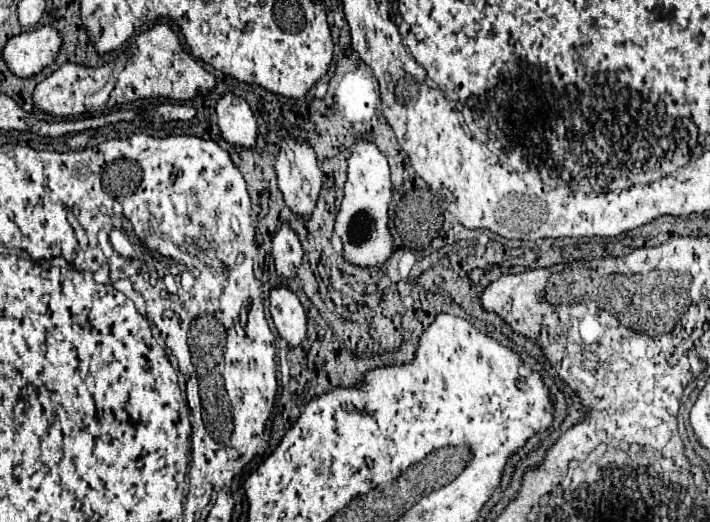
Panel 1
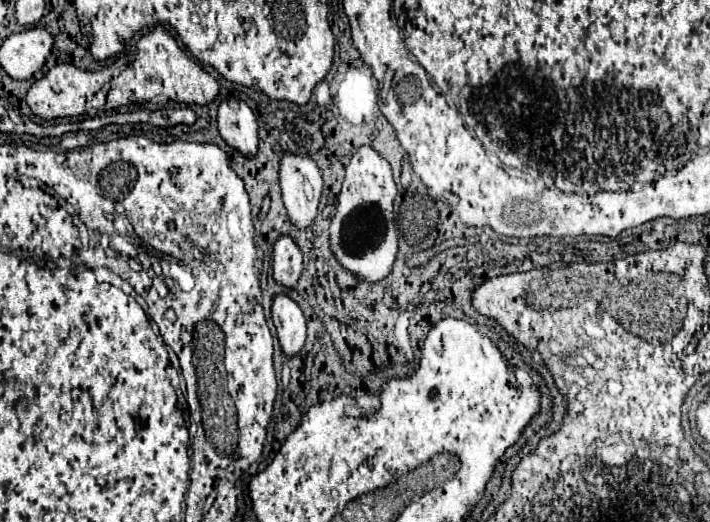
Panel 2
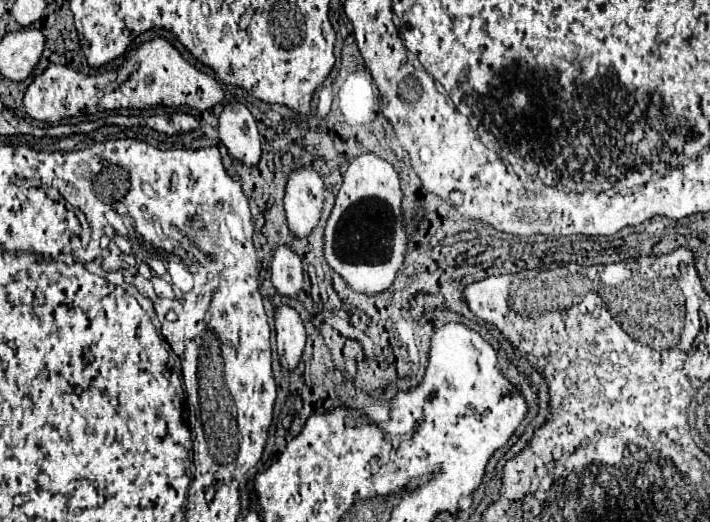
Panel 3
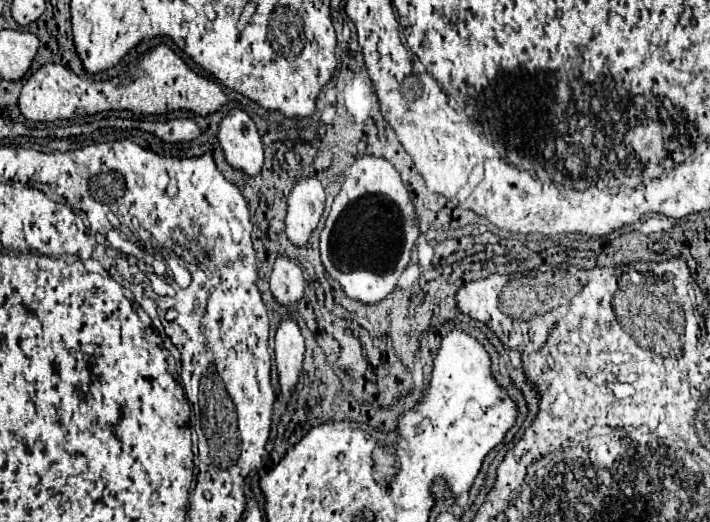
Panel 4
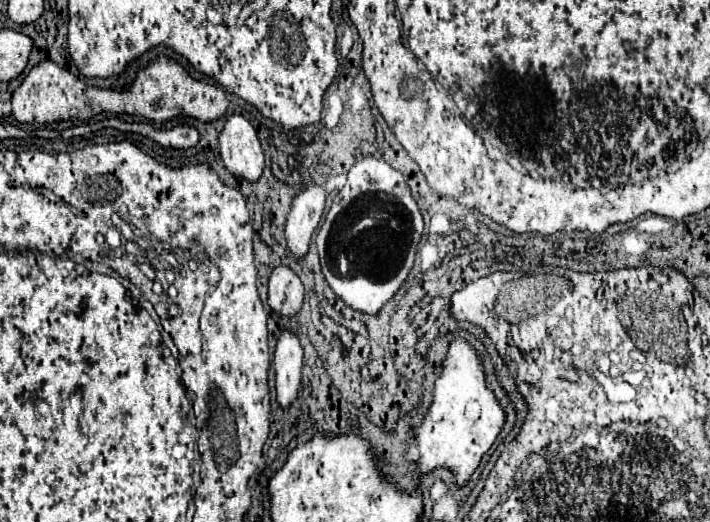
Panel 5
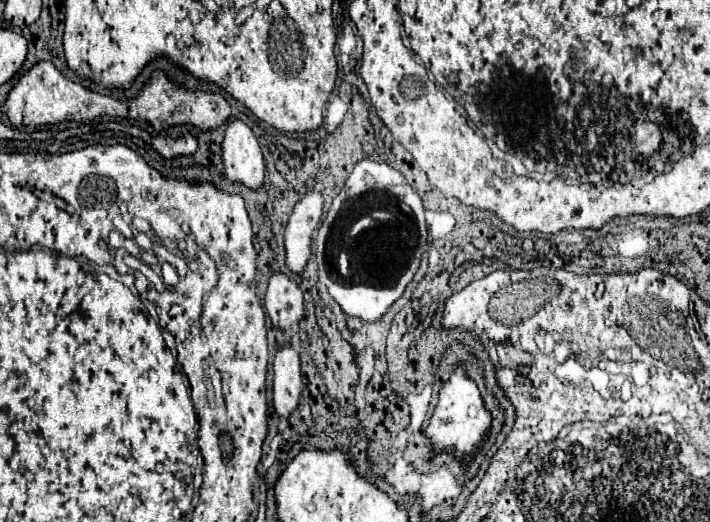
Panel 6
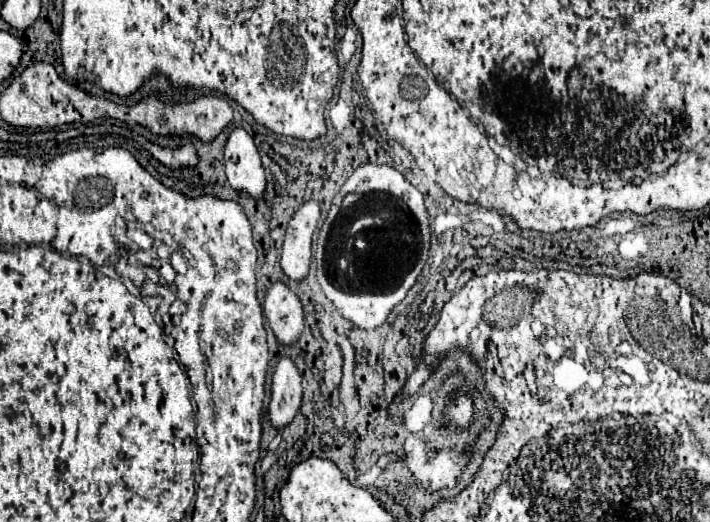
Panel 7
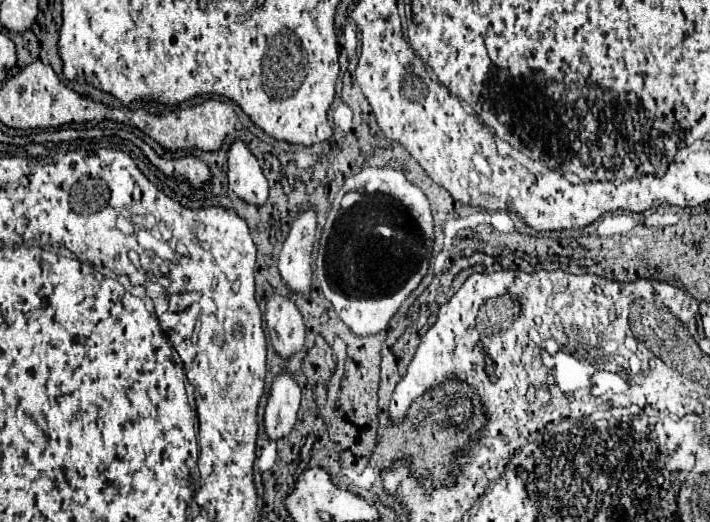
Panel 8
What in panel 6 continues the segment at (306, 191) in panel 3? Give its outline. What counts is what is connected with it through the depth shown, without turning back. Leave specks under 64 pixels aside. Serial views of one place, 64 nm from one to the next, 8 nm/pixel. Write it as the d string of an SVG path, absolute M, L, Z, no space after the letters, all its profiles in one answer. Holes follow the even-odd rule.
M306 192L294 206L294 212L288 220L284 232L286 264L296 274L306 266L310 258L310 240L322 216L322 202L324 200L320 192Z

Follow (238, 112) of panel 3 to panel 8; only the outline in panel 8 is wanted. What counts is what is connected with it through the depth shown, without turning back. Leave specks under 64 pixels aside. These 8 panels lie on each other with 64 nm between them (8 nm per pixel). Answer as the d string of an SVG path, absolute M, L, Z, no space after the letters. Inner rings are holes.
M236 138L228 150L228 186L238 198L254 206L268 200L268 180L242 138Z

